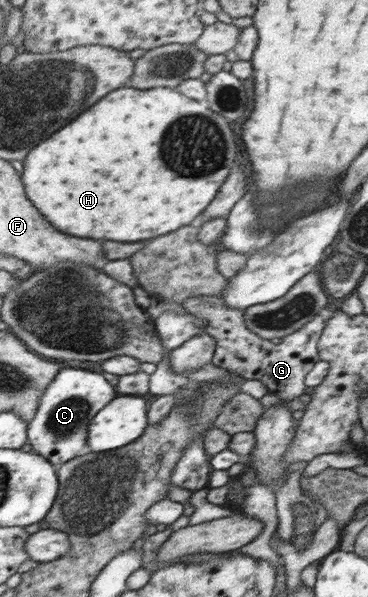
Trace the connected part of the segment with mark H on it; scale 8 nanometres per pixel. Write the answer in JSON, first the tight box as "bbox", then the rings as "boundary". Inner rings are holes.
{"bbox":[21,88,233,242],"boundary":[[[123,88],[107,94],[103,102],[95,102],[71,126],[59,128],[59,134],[51,134],[51,138],[39,142],[23,160],[21,174],[23,186],[27,186],[27,198],[35,202],[39,214],[55,230],[77,238],[139,242],[173,232],[201,214],[233,168],[233,158],[233,134],[223,116],[211,111],[205,100],[186,98],[175,88]]]}

